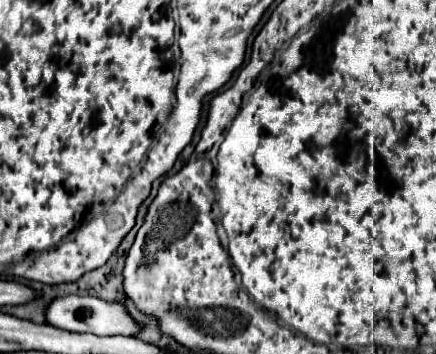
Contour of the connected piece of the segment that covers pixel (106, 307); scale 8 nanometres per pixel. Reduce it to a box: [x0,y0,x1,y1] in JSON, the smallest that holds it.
[47,295,143,337]

